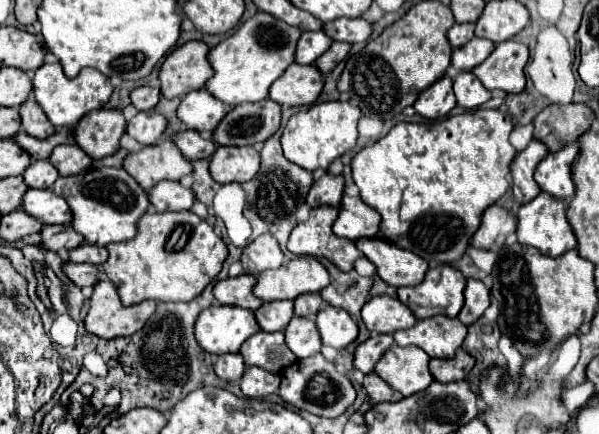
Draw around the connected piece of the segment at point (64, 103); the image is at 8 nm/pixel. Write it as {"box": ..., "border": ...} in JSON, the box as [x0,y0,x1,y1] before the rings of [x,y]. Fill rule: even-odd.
{"box":[33,64,113,126],"border":[[[43,64],[33,78],[33,94],[53,126],[75,126],[87,112],[103,108],[111,98],[113,86],[99,70],[81,70],[75,78],[65,78],[61,64]]]}

